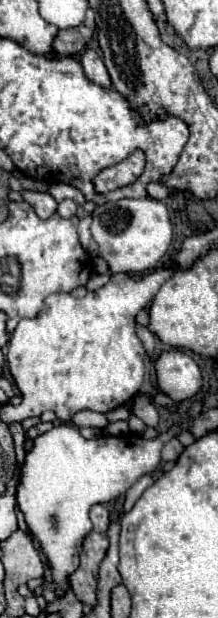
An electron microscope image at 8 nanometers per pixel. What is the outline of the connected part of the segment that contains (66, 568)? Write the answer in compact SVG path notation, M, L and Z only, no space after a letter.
M60 423L34 439L34 447L26 453L16 497L22 513L26 515L28 527L34 531L50 559L56 595L64 593L66 579L78 567L82 539L92 531L88 509L96 503L116 499L128 491L138 477L152 473L160 463L162 445L175 437L178 431L178 425L173 425L156 439L144 439L140 435L84 439L74 425Z

